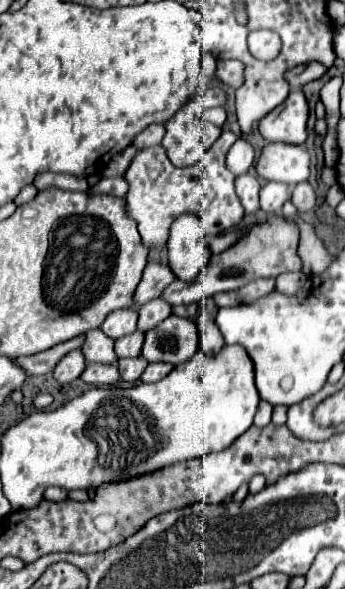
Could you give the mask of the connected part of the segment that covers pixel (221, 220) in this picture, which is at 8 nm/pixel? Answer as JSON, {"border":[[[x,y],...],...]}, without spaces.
{"border":[[[222,131],[218,143],[214,143],[214,147],[210,147],[210,151],[206,151],[206,155],[198,161],[202,173],[198,173],[198,163],[190,167],[174,167],[162,145],[136,153],[124,175],[130,185],[126,207],[130,217],[138,223],[138,231],[146,247],[164,247],[172,221],[182,213],[196,213],[200,219],[210,221],[212,227],[216,227],[216,235],[242,221],[244,207],[234,191],[234,175],[224,163],[226,153],[236,139],[238,137],[232,131]]]}

